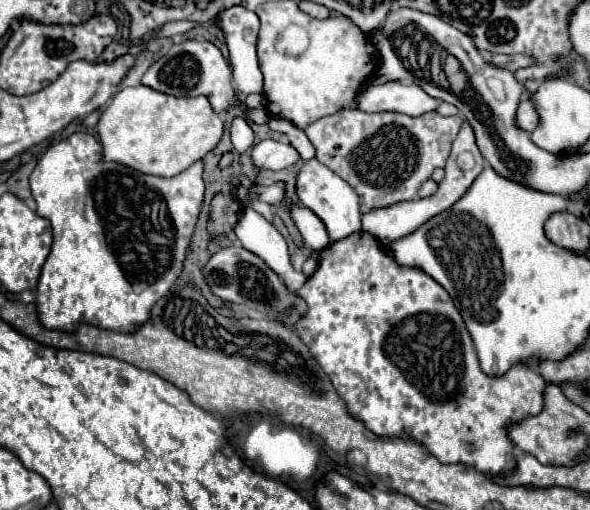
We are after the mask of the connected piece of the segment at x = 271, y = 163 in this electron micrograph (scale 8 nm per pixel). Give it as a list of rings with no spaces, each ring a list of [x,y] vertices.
[[[264,140],[254,146],[252,160],[258,168],[266,170],[284,170],[300,160],[300,154],[290,146],[276,140]]]

